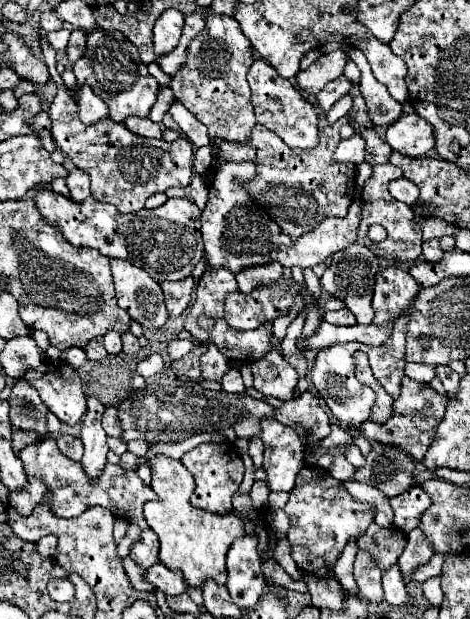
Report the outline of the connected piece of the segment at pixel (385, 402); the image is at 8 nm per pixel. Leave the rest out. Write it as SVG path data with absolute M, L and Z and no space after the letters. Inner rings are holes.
M381 387L381 389L377 391L377 401L375 401L371 419L373 419L373 421L379 421L379 423L383 423L383 419L389 419L389 415L391 415L391 405L393 405L391 395L387 395L387 393L383 391L383 387Z

